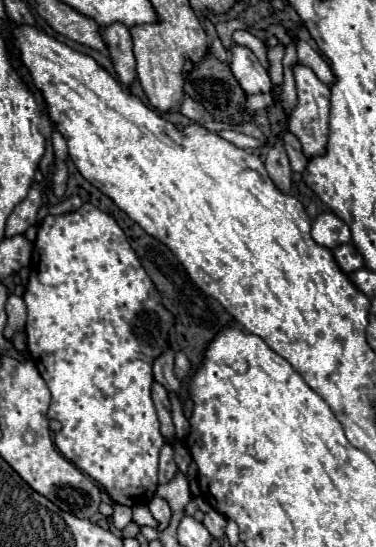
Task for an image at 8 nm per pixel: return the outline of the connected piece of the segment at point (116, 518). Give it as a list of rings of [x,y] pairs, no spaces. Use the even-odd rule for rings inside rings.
[[[114,503],[113,505],[114,512],[112,514],[113,518],[113,525],[115,528],[118,530],[123,530],[128,523],[132,521],[132,508],[125,506],[125,505],[120,505],[118,503]],[[123,507],[128,507],[128,508],[123,508]]]

